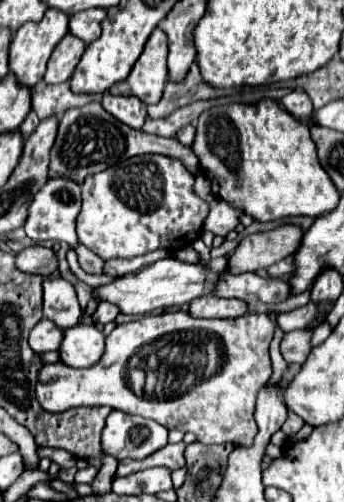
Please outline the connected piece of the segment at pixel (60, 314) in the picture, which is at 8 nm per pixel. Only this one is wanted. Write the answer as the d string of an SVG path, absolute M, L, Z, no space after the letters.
M62 277L44 279L44 317L58 329L68 329L80 321L80 315L74 287Z

